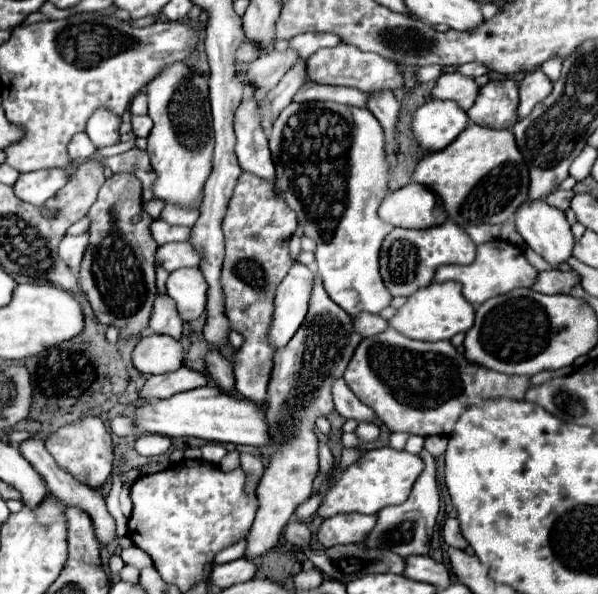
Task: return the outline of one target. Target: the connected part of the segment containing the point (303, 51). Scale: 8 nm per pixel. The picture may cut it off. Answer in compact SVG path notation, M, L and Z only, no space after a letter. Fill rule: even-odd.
M303 33L303 35L289 39L289 47L297 51L299 59L309 59L317 49L333 47L339 43L341 39L333 37L333 33Z

